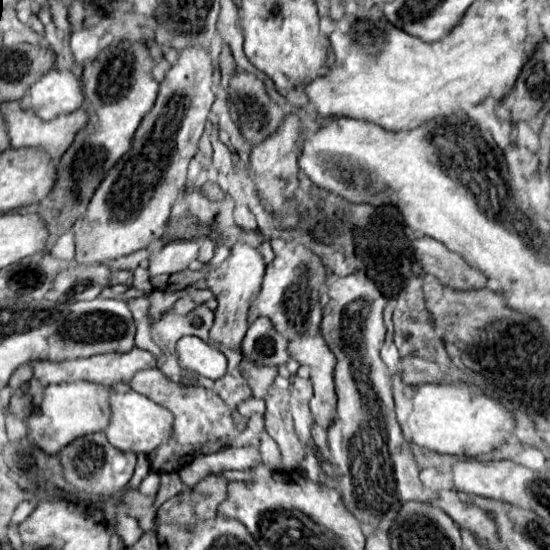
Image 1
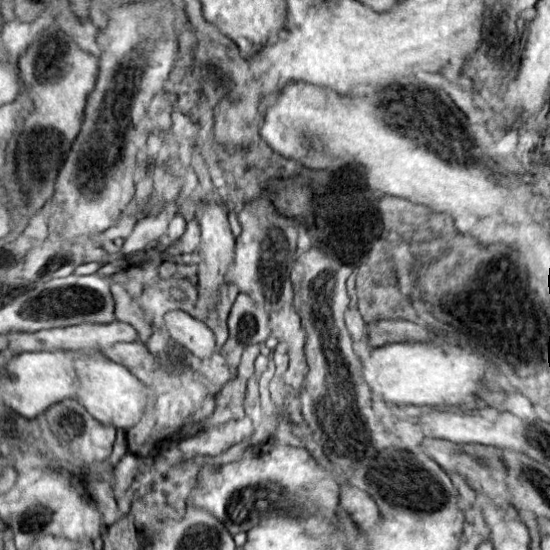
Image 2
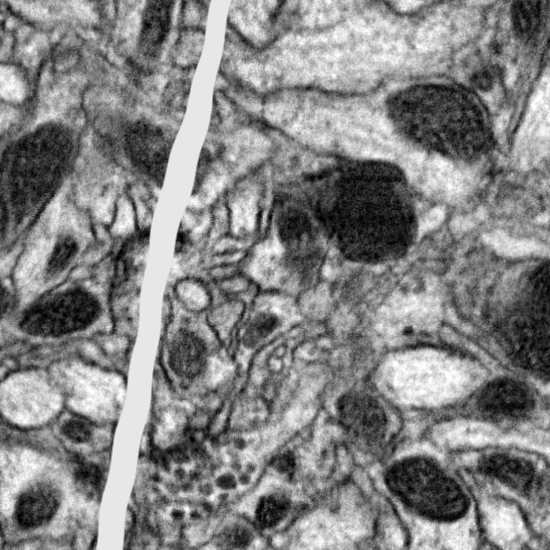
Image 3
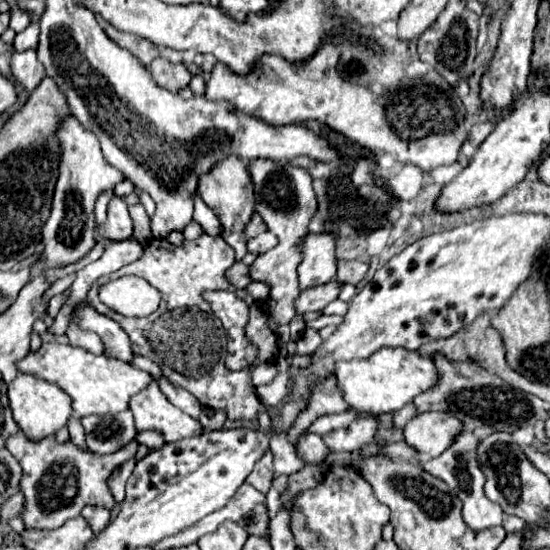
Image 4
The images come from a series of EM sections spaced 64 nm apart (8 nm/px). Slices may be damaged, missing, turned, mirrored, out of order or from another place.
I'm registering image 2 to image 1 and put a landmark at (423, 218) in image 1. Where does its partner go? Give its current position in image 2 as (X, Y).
(383, 178)

